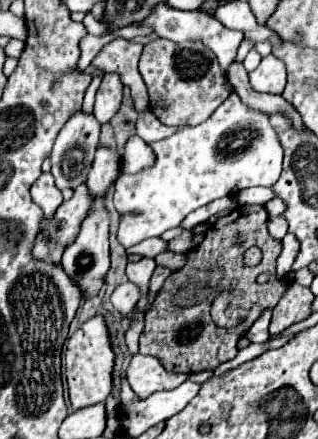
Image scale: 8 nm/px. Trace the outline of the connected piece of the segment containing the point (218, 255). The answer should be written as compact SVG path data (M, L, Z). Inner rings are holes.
M239 206L229 216L217 220L213 226L209 226L205 240L189 252L187 266L173 272L171 278L167 278L163 290L159 292L159 298L155 298L155 306L145 314L145 330L139 340L139 352L147 356L155 356L167 370L179 370L185 374L201 372L207 368L217 368L219 364L233 360L237 356L237 340L253 326L253 322L261 316L263 310L275 308L279 298L287 292L289 282L277 278L277 296L275 296L275 276L273 266L261 266L261 262L253 268L245 266L243 252L251 246L261 248L263 260L277 260L283 244L281 240L273 238L267 232L267 210L263 206ZM241 236L243 246L233 246L233 238ZM267 270L271 274L271 280L265 286L259 286L255 278ZM235 280L253 280L255 290L255 302L249 312L249 316L235 328L219 328L213 324L209 316L211 302L217 294L223 290L235 286Z

